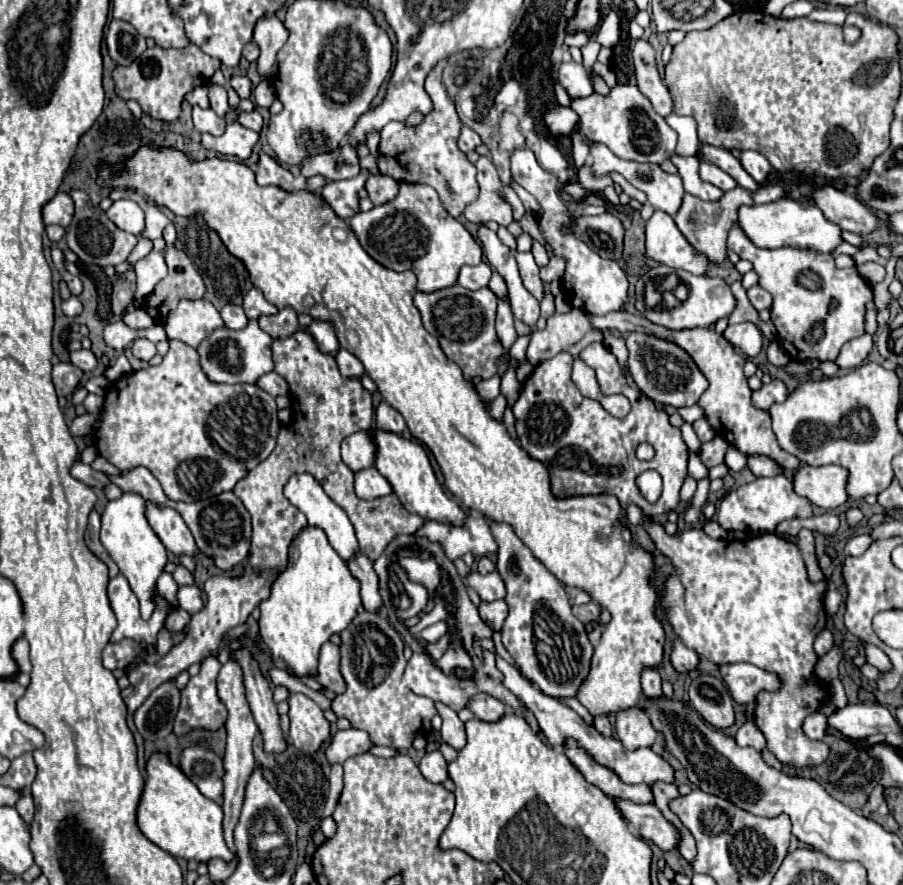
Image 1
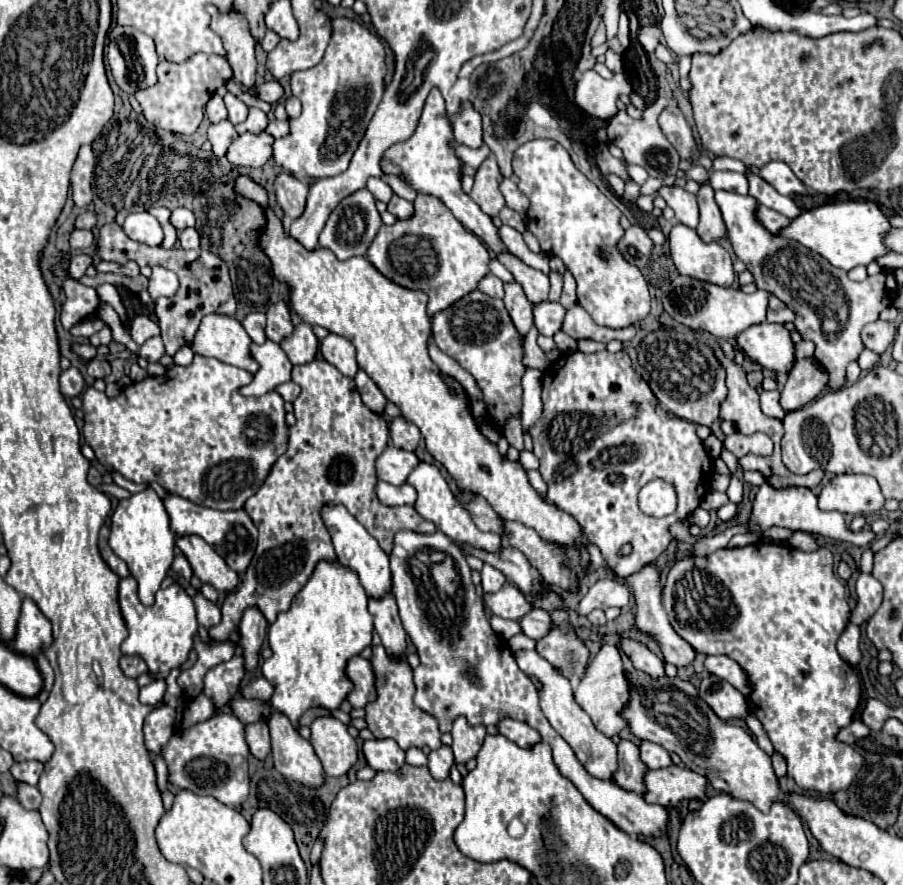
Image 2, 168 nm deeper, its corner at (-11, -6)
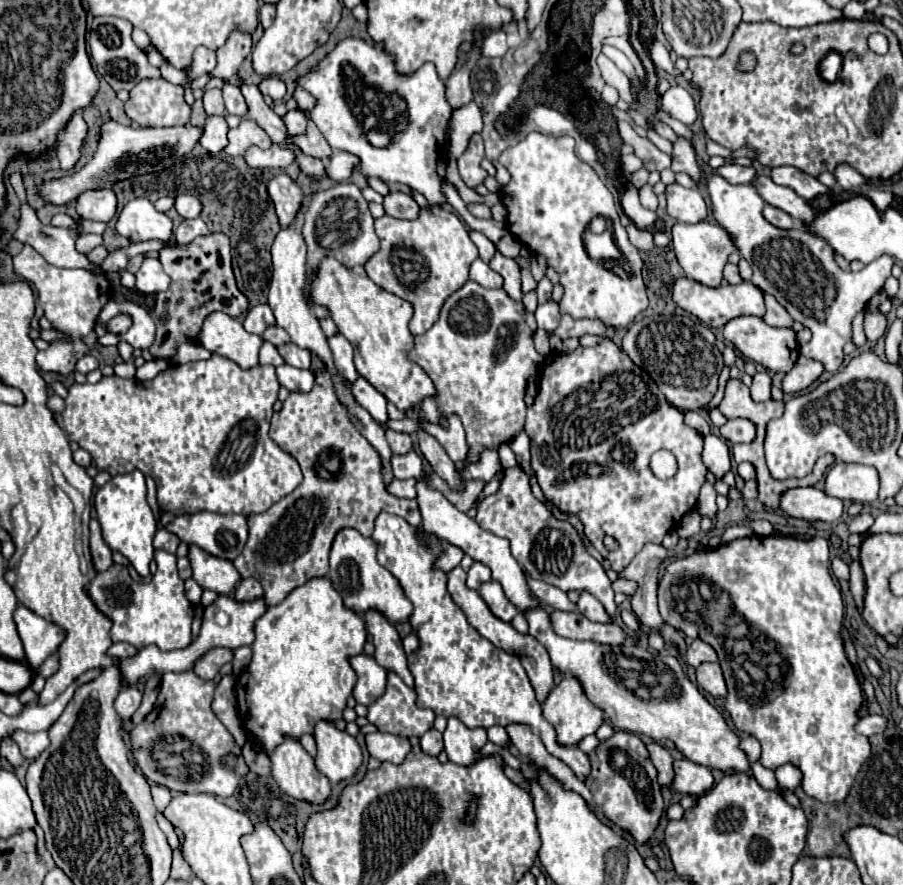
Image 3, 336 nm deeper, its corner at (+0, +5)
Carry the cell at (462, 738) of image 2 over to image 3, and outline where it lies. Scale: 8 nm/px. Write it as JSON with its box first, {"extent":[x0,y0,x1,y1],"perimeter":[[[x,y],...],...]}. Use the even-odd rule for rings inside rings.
{"extent":[444,717,488,767],"perimeter":[[[450,717],[444,731],[444,749],[448,759],[456,765],[468,767],[480,759],[480,751],[488,741],[486,729],[468,729],[460,719]]]}

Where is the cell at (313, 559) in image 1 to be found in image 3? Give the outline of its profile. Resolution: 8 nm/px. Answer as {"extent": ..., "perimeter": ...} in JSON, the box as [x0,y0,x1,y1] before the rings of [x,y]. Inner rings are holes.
{"extent":[236,579,366,755],"perimeter":[[[310,579],[304,587],[298,587],[296,591],[292,591],[280,605],[274,605],[274,607],[268,607],[266,615],[260,617],[256,623],[254,623],[254,643],[252,643],[252,663],[244,669],[244,673],[238,677],[238,683],[236,683],[236,697],[238,697],[238,707],[240,707],[240,713],[242,713],[242,719],[244,719],[244,725],[246,725],[246,733],[256,739],[262,749],[266,751],[266,755],[272,755],[272,751],[282,745],[286,739],[292,739],[292,741],[300,741],[300,737],[304,733],[314,733],[314,725],[318,721],[338,721],[342,719],[342,713],[346,709],[346,699],[352,695],[352,689],[356,685],[356,673],[354,669],[350,667],[350,657],[354,655],[360,655],[362,649],[364,649],[364,643],[366,643],[366,623],[362,617],[358,617],[354,611],[346,609],[340,595],[334,591],[330,579]]]}

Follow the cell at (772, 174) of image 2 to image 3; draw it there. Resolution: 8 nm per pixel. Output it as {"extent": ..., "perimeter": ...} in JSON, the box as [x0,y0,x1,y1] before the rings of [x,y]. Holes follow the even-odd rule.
{"extent":[770,167,830,201],"perimeter":[[[774,167],[772,173],[770,173],[770,177],[772,177],[772,181],[776,185],[786,185],[786,187],[794,189],[806,201],[812,201],[818,195],[824,195],[824,193],[830,191],[830,187],[822,185],[812,175],[796,169],[796,167]]]}

